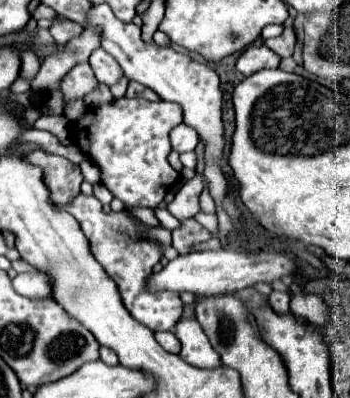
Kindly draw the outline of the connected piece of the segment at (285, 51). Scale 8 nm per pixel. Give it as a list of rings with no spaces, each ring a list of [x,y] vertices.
[[[294,28],[285,29],[282,35],[270,38],[264,41],[264,44],[273,49],[279,57],[291,57],[293,55],[293,47],[295,47],[297,36]]]

